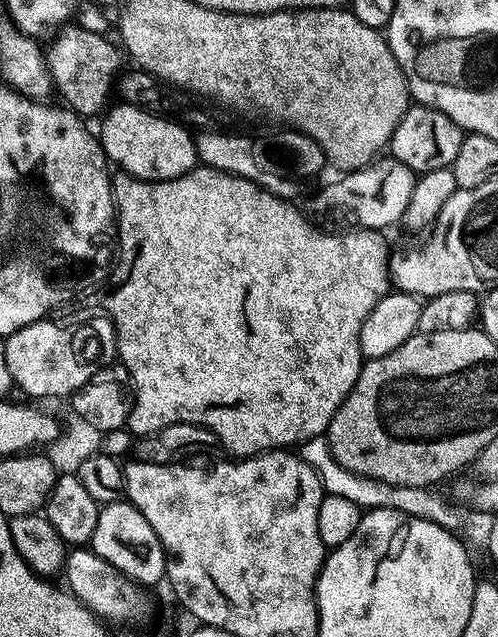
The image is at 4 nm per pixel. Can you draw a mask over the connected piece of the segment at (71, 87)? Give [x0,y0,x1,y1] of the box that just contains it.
[50,26,124,117]

